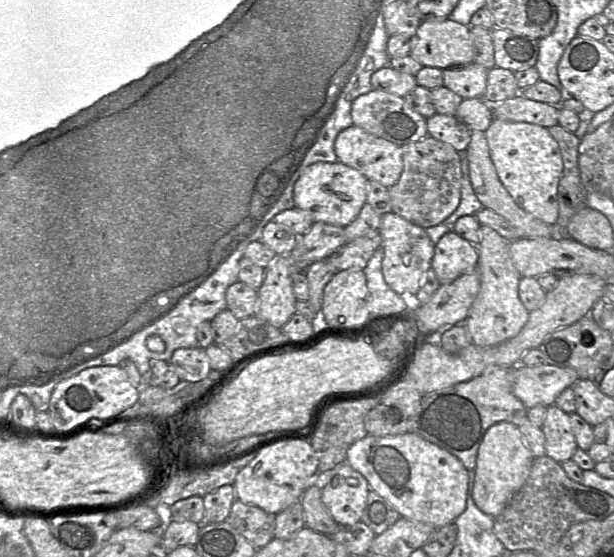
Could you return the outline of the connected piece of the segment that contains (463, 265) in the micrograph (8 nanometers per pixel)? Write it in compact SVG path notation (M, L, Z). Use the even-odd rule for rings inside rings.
M452 228L435 244L431 268L442 284L477 268L478 247L458 235Z

